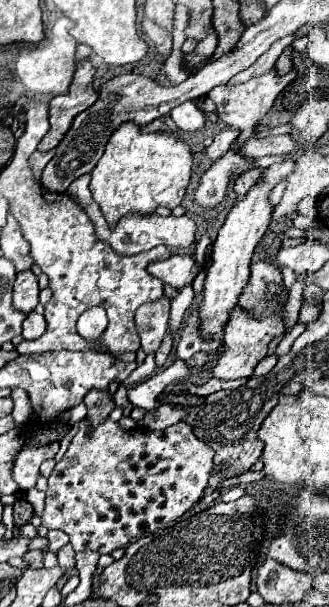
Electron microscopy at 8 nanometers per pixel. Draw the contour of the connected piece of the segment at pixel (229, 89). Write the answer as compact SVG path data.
M291 68L291 72L287 72L285 76L279 76L277 70L269 70L257 78L251 78L249 82L243 82L243 84L233 84L233 86L217 86L213 88L211 92L207 94L208 98L211 98L217 106L217 114L219 118L233 126L233 128L241 128L241 136L239 140L249 140L253 138L255 134L255 124L267 114L267 110L273 106L275 98L283 92L283 88L297 76L295 68Z

